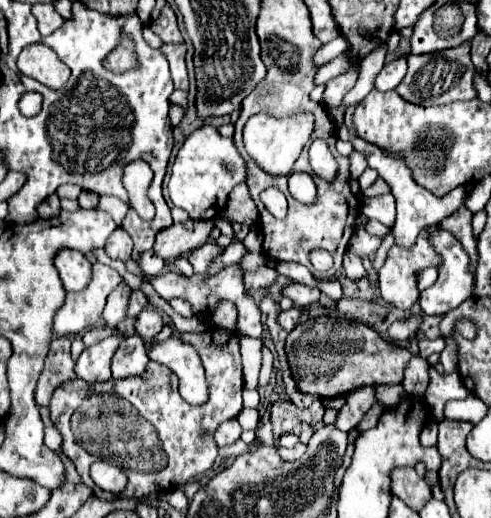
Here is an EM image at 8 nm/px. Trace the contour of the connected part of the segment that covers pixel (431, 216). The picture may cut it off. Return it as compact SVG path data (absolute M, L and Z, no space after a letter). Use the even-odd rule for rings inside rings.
M349 134L347 140L353 144L353 148L357 152L365 154L365 158L367 158L367 162L369 162L371 168L379 170L379 176L391 186L391 194L397 198L397 220L393 224L393 236L395 236L397 244L401 244L401 246L413 246L421 228L425 228L425 226L437 226L439 220L445 220L447 216L451 216L465 202L465 184L461 188L455 188L453 192L449 192L445 198L437 198L429 190L425 190L425 188L421 188L421 186L415 184L415 180L411 178L411 172L409 172L409 168L405 166L403 160L391 158L387 152L383 152L381 148L365 142L359 136L351 136Z

